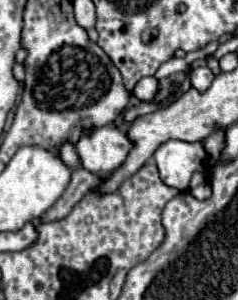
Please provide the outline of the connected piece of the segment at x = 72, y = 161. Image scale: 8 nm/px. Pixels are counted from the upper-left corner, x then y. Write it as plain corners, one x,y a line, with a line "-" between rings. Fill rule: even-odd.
66,142
66,144
60,148
60,154
62,154
64,164
66,164
70,170
80,168
80,158
78,158
78,154
76,154
76,150
74,150
74,146
72,146
72,144
68,144
68,142

